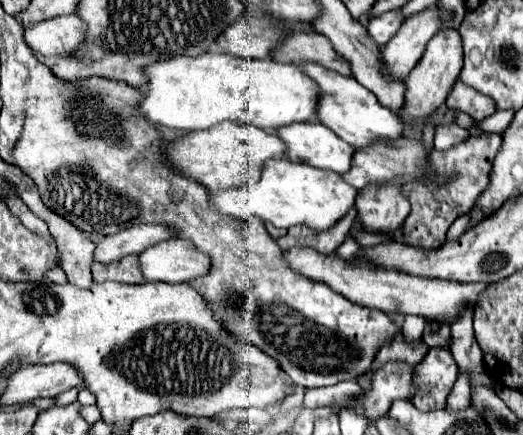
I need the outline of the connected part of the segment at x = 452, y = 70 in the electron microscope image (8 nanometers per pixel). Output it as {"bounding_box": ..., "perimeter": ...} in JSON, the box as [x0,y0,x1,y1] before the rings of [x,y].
{"bounding_box":[403,32,463,128],"perimeter":[[[437,32],[433,36],[433,40],[427,44],[425,54],[421,56],[421,60],[417,62],[417,66],[411,70],[411,74],[405,80],[405,104],[403,104],[403,112],[407,112],[409,120],[403,120],[405,128],[417,128],[415,120],[417,118],[425,118],[429,114],[433,114],[439,106],[445,104],[449,92],[453,90],[453,84],[459,78],[459,72],[463,68],[463,44],[461,44],[461,36],[459,32]]]}

